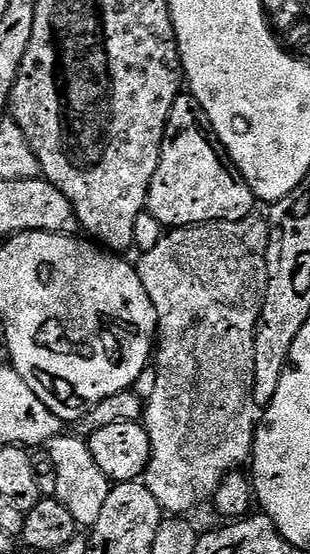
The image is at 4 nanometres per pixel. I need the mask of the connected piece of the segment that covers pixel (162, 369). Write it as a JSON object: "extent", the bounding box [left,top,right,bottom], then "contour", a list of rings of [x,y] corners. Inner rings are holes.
{"extent":[137,218,271,517],"contour":[[[266,218],[242,219],[241,221],[221,221],[220,223],[198,223],[195,227],[177,227],[168,230],[153,249],[142,252],[138,256],[137,270],[141,277],[141,285],[145,285],[145,293],[149,293],[149,301],[155,306],[155,316],[159,322],[157,328],[157,346],[153,351],[153,366],[157,373],[157,389],[153,397],[145,400],[142,424],[149,433],[151,442],[151,460],[145,472],[145,482],[149,493],[157,497],[164,512],[175,517],[183,517],[194,507],[203,502],[214,500],[215,490],[221,481],[232,471],[238,471],[250,460],[251,451],[255,448],[255,429],[261,419],[261,409],[253,397],[255,376],[255,327],[259,324],[259,314],[263,311],[263,299],[267,296],[267,246],[271,244],[271,228]],[[210,371],[227,371],[224,375],[207,375]]]}

